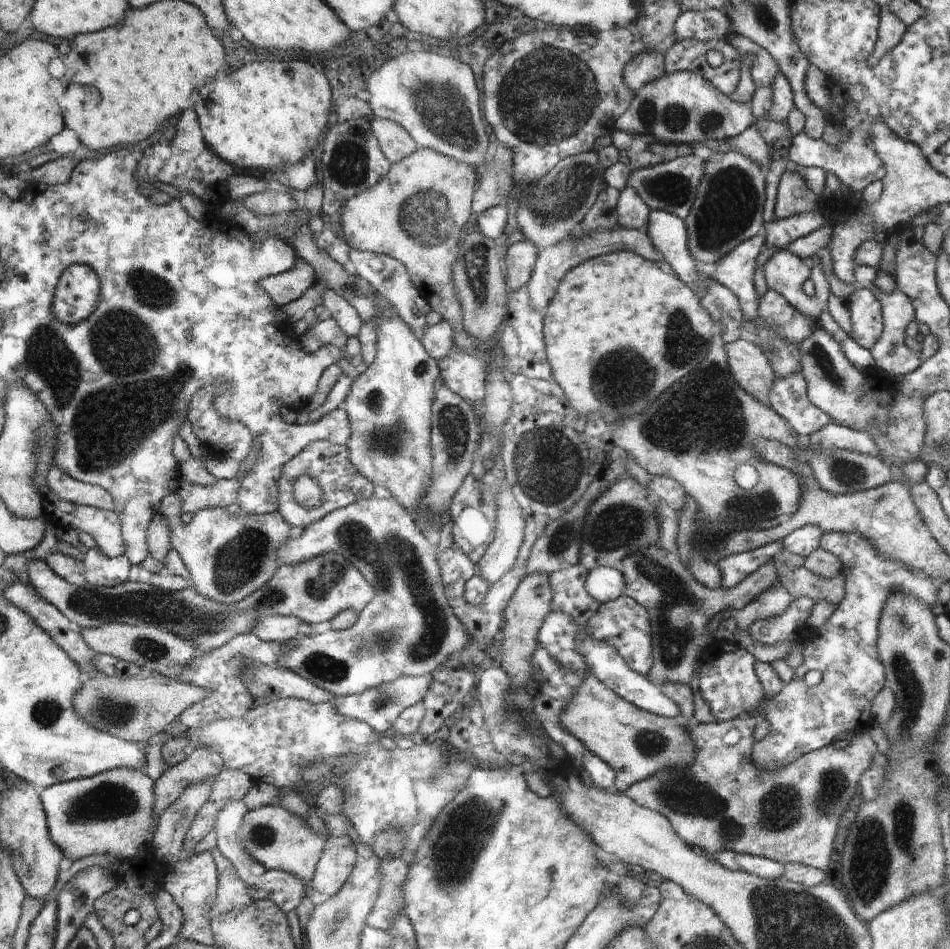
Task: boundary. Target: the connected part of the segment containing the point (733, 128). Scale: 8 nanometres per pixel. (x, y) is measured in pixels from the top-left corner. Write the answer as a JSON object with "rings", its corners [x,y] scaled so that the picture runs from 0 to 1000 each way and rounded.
{"rings":[[[791,60],[780,63],[778,87],[775,95],[763,98],[748,90],[739,79],[726,75],[701,77],[679,89],[668,98],[663,112],[649,126],[649,137],[664,142],[684,141],[693,156],[706,152],[736,152],[742,146],[764,148],[777,143],[795,129],[791,117],[794,89],[788,72]]]}

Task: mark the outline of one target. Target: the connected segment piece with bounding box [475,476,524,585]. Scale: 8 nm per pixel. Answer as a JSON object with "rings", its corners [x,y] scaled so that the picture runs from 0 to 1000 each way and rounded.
{"rings":[[[533,502],[529,506],[532,510],[528,510],[523,518],[523,551],[520,567],[507,588],[500,592],[501,602],[515,616],[524,613],[538,599],[541,599],[552,565],[552,547],[548,543],[548,535],[539,521],[537,511],[533,509]]]}

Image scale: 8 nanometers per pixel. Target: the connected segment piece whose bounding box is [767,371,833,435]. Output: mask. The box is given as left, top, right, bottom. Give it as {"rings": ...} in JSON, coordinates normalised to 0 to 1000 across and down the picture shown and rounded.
{"rings":[[[843,391],[826,397],[815,394],[807,424],[840,458],[856,458],[877,445],[873,436],[853,424]]]}

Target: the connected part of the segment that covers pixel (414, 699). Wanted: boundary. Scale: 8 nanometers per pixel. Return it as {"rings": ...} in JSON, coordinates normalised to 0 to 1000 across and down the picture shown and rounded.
{"rings":[[[454,710],[443,713],[422,712],[406,723],[392,724],[374,732],[352,734],[351,742],[360,753],[385,760],[385,763],[388,763],[398,773],[408,773],[413,771],[414,763],[423,752],[423,748],[427,748],[429,744],[435,744],[446,736],[454,717]]]}

